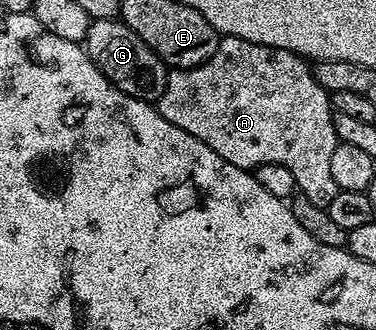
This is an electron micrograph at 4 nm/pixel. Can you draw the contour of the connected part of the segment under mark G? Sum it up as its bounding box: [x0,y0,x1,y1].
[83,19,169,104]

